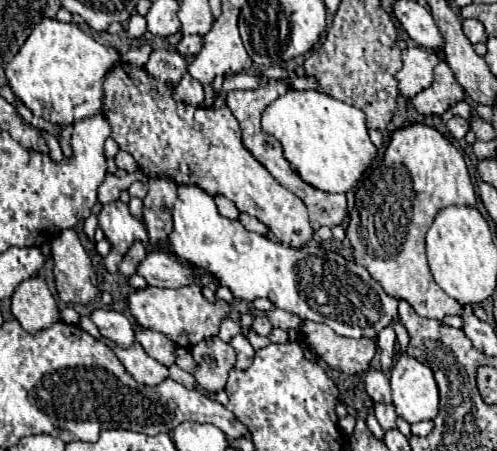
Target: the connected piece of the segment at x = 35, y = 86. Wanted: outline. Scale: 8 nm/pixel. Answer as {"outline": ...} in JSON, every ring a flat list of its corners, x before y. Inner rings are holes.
{"outline":[[45,18,37,24,21,46,19,54,7,64,5,74,13,94,35,114,61,126,103,112,103,80,121,62,115,48,107,48,81,32,75,24]]}

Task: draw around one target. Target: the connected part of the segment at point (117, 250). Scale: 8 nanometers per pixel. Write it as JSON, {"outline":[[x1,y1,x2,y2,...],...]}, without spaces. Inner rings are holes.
{"outline":[[119,200,111,202,111,204,103,206,103,210,101,210,101,214,97,218,99,218,101,230,105,232,105,238,113,246,109,256,103,260,105,270,109,274,117,274,118,265,123,260,123,256,127,254,129,246,135,240,141,240,145,244,147,252,157,250,155,246,149,244,149,238,147,238,147,232,145,232,145,224,131,216,127,204,123,204]]}

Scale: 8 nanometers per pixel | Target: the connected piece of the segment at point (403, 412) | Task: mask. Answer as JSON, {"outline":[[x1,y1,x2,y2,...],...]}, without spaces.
{"outline":[[405,352,391,370,393,406,399,418,409,424,433,420,439,410,439,390,429,366]]}

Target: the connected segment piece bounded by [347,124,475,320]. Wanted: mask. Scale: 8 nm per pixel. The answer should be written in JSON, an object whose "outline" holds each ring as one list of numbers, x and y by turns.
{"outline":[[413,124,393,132,375,176,369,174,363,184,357,184,355,208,347,226,347,238,351,240,355,262,365,266,369,274,385,288,385,292,389,292,389,296,397,300,407,300,419,316,437,320,451,314,461,314,463,310,457,300,445,296,445,292,437,288,437,282,433,280,425,258,425,234,431,228,437,212,447,206,475,206,475,188,469,178,465,160,461,152,457,152,457,148,441,132,425,124]]}

